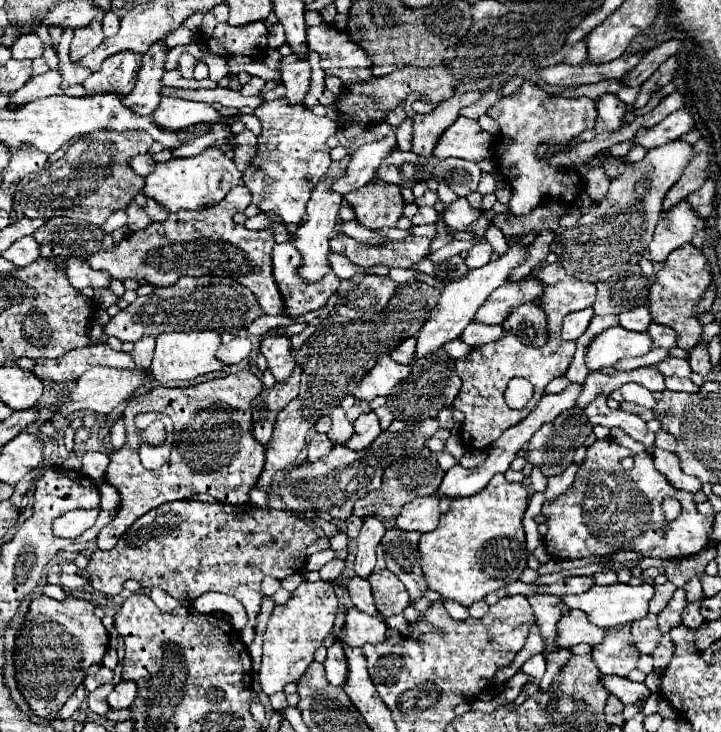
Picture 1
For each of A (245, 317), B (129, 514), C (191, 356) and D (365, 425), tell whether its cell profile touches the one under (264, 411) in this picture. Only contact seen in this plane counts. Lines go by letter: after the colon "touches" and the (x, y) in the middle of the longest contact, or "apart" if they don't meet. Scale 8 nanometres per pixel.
A: apart
B: touches (251, 423)
C: apart
D: apart

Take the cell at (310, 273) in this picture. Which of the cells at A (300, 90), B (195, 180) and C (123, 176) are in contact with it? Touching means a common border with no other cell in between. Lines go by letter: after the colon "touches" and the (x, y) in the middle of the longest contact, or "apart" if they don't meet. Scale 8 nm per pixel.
A: apart
B: apart
C: apart

